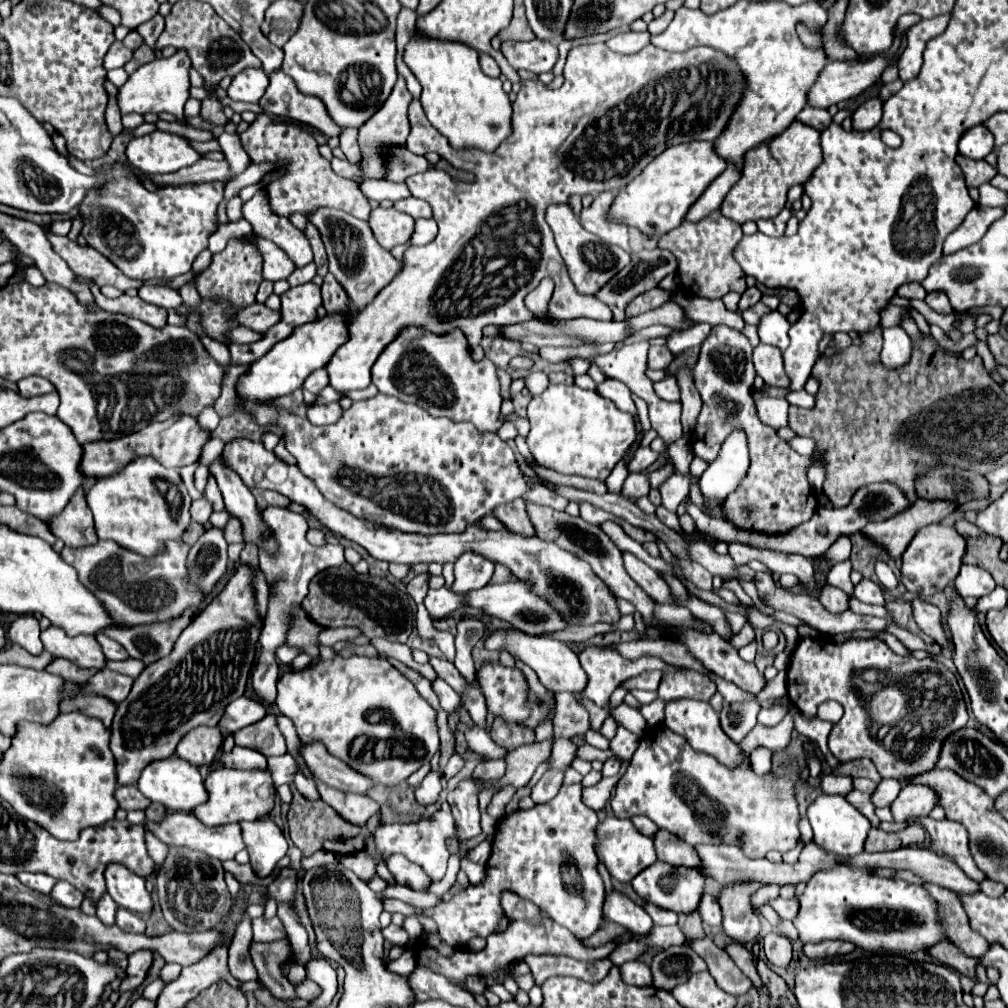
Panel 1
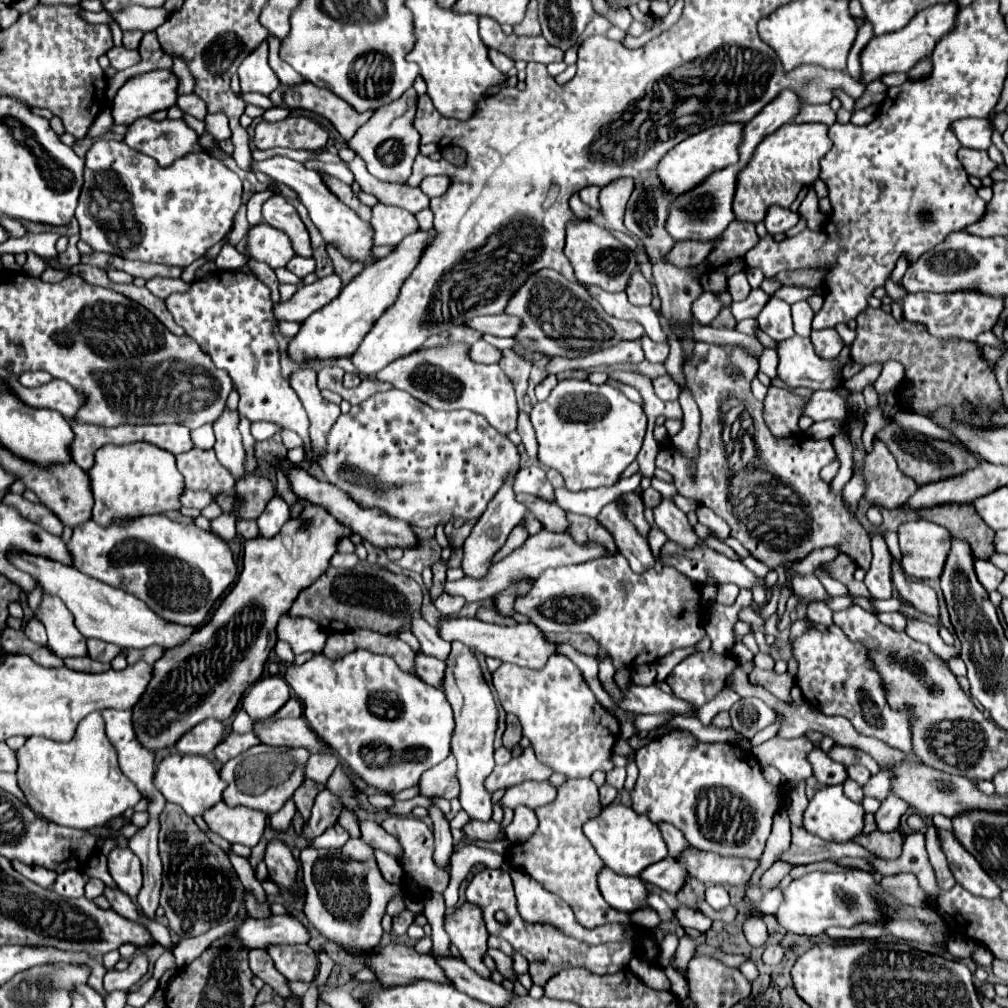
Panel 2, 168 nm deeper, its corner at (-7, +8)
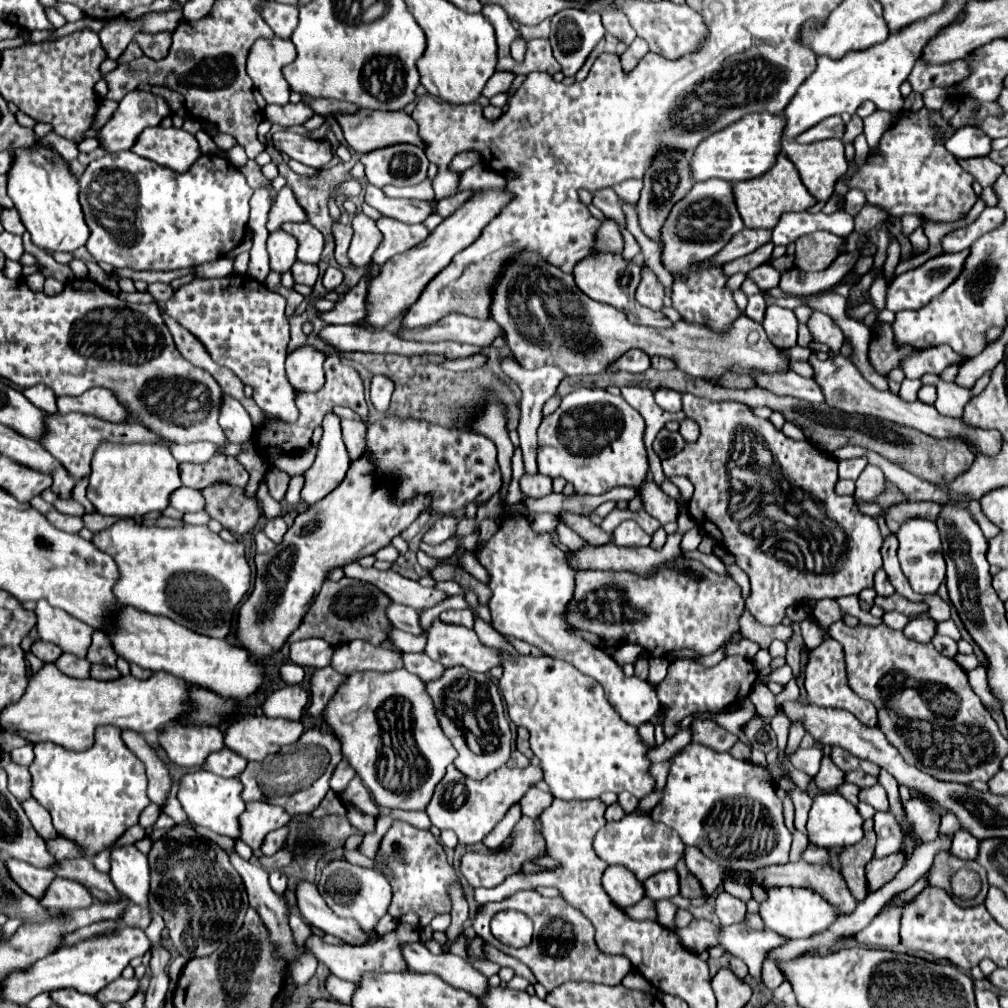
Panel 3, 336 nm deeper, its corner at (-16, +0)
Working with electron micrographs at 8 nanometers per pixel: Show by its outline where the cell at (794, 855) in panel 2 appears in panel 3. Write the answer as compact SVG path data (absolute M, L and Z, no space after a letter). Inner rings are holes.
M781 778L777 786L790 795L795 808L794 825L807 836L806 822L813 802L812 798L807 791L799 789L791 779Z

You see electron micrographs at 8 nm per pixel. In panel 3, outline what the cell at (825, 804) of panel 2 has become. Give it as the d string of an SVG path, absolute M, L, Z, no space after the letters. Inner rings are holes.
M822 792L814 798L810 814L808 814L808 822L806 822L806 830L808 830L808 840L816 846L824 846L824 848L832 848L832 846L850 846L862 840L864 832L862 832L862 818L856 810L854 804L848 804L838 792Z

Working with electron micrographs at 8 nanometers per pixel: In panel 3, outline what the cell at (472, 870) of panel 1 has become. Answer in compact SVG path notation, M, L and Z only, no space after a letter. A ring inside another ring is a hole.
M518 892L504 902L486 904L486 906L482 906L482 912L474 920L474 930L486 944L492 944L500 952L524 962L532 970L536 980L548 992L552 988L558 988L558 984L566 984L570 980L590 980L590 982L598 980L598 984L616 986L616 984L622 984L622 978L632 970L632 964L624 956L608 956L608 954L602 954L596 946L588 946L588 944L596 944L592 922L588 918L584 918L582 912L568 906L568 902L562 896L546 898L538 892ZM500 910L524 912L534 922L534 936L526 948L510 948L510 946L498 942L490 934L490 920Z

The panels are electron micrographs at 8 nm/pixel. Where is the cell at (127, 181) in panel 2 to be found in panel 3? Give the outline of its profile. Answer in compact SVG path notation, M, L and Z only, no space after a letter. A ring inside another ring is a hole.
M134 152L106 154L88 164L78 178L80 204L90 228L88 252L98 262L132 270L178 270L212 262L234 250L246 234L250 198L254 190L246 184L242 172L218 154L202 154L188 172L172 172Z

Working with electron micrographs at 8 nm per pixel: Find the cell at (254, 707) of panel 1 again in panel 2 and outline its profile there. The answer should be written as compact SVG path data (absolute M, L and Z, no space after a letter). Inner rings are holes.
M267 676L255 682L241 700L241 708L253 720L267 720L273 716L291 696L291 688L281 676Z

